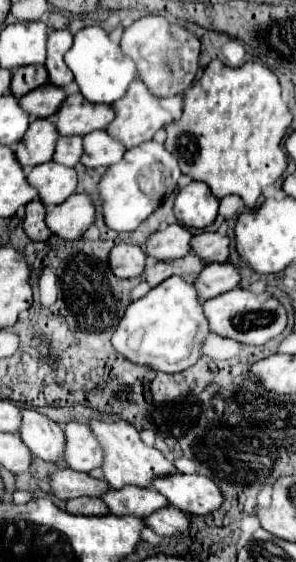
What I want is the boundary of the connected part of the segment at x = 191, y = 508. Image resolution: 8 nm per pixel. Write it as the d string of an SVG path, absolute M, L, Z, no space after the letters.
M165 475L157 477L151 487L165 495L169 505L181 509L187 515L207 515L223 503L219 487L205 475Z

